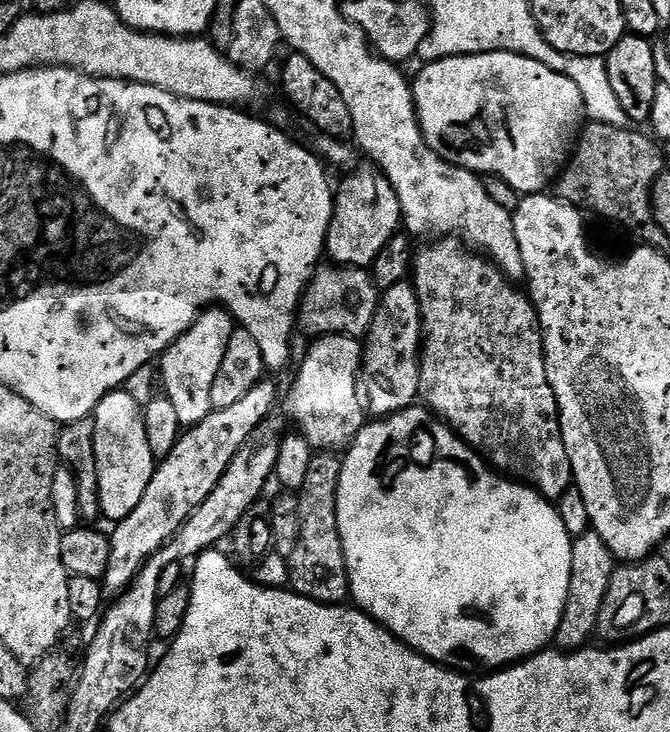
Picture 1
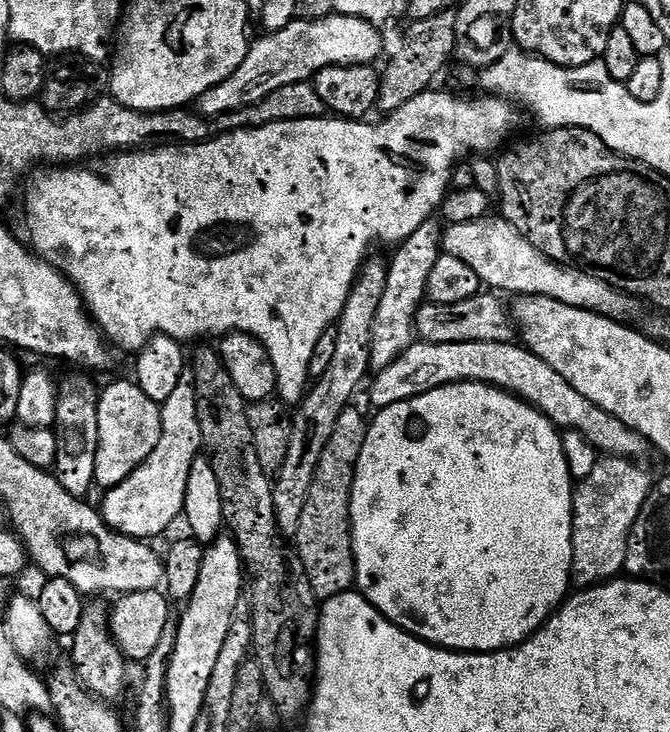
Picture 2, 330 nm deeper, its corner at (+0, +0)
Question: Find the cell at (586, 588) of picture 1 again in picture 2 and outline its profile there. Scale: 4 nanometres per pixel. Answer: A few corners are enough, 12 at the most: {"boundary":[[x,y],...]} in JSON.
{"boundary":[[597,459],[572,494],[572,578],[624,572],[654,480],[637,461]]}

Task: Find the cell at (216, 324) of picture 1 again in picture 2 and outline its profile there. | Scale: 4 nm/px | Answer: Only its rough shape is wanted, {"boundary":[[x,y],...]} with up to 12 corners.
{"boundary":[[191,375],[160,405],[154,454],[107,489],[113,532],[152,542],[181,519],[204,448]]}

